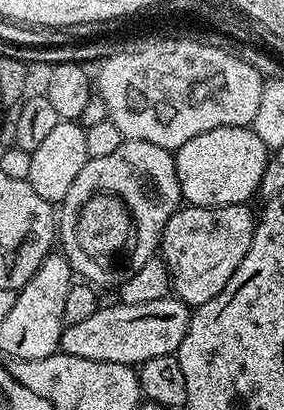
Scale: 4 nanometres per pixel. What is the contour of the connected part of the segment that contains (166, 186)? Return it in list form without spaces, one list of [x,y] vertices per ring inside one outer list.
[[[124,140],[123,144],[117,146],[117,150],[113,150],[113,154],[107,155],[106,158],[88,159],[85,170],[81,170],[81,174],[77,174],[77,179],[74,180],[69,194],[65,194],[62,204],[58,205],[57,208],[57,240],[61,245],[63,255],[66,256],[67,261],[71,264],[72,273],[79,275],[80,272],[83,275],[80,277],[84,281],[90,282],[95,286],[100,286],[99,284],[112,284],[112,286],[122,284],[124,280],[129,279],[137,270],[141,270],[141,266],[145,266],[145,262],[149,262],[156,255],[159,247],[159,239],[163,237],[165,226],[169,222],[171,215],[179,211],[182,200],[181,186],[177,182],[175,157],[170,148],[153,146],[153,142]]]

